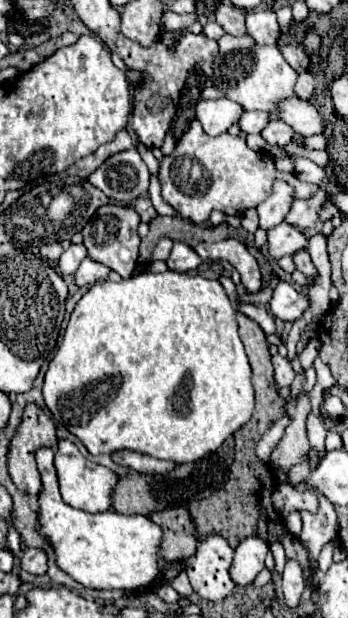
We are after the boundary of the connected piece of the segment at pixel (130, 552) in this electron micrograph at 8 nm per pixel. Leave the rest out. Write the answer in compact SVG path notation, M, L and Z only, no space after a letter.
M36 450L36 464L42 476L36 526L38 532L54 548L56 566L60 570L64 570L82 586L96 590L136 590L150 584L158 576L158 544L162 538L160 526L156 526L148 516L142 514L124 516L116 510L90 514L84 510L76 510L62 502L54 470L54 450Z

